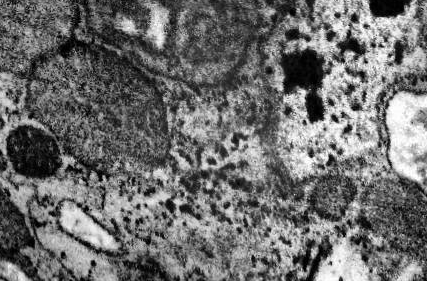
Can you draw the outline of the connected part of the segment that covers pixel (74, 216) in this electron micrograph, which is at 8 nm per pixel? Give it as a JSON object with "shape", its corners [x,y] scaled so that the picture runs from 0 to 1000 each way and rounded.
{"shape":[[[145,712],[141,733],[131,740],[131,769],[136,769],[141,811],[155,819],[159,833],[169,833],[173,847],[220,875],[225,890],[244,890],[244,897],[258,897],[258,904],[272,904],[272,911],[290,904],[286,868],[272,854],[272,840],[262,840],[248,811],[239,811],[178,719]]]}

